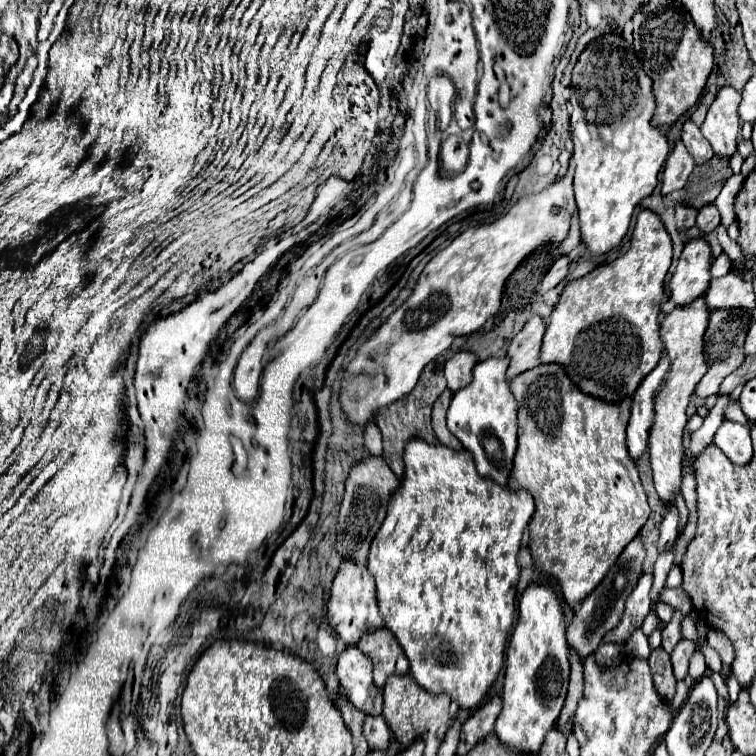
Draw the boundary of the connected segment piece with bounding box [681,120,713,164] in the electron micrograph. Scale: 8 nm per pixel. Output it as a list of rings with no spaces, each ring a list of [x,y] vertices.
[[[687,120],[683,124],[683,132],[681,132],[681,140],[687,146],[687,150],[695,156],[697,164],[707,162],[713,156],[713,148],[709,146],[709,142],[703,138],[703,134],[699,132],[699,126],[693,124],[691,120]]]

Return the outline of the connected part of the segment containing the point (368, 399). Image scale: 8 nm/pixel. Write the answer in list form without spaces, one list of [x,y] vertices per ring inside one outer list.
[[[573,160],[565,176],[561,178],[561,182],[545,188],[535,196],[521,198],[503,218],[491,224],[481,224],[465,230],[445,250],[441,250],[437,256],[433,256],[427,262],[411,296],[357,348],[355,358],[349,362],[343,374],[339,400],[345,418],[353,426],[365,430],[365,426],[375,420],[375,416],[383,406],[389,406],[399,398],[411,394],[411,390],[419,380],[419,374],[431,360],[435,360],[443,350],[447,350],[457,336],[467,336],[477,332],[491,316],[499,312],[503,284],[509,278],[509,274],[517,268],[517,264],[521,264],[531,252],[543,248],[545,244],[559,244],[567,236],[571,214],[575,212],[571,182],[573,182]]]

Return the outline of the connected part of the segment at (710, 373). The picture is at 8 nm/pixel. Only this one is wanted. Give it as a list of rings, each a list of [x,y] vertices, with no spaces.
[[[713,310],[711,318],[709,318],[709,328],[705,332],[705,356],[707,356],[707,374],[699,380],[695,394],[699,398],[707,398],[717,394],[719,384],[723,382],[725,376],[729,376],[735,368],[739,368],[745,360],[745,352],[743,352],[743,342],[745,336],[749,332],[749,324],[753,322],[753,314],[749,314],[747,310]]]

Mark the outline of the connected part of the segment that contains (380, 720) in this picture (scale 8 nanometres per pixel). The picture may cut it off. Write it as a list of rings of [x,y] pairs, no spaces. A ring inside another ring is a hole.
[[[367,716],[363,722],[363,734],[365,734],[371,748],[385,750],[389,746],[391,730],[389,730],[383,716]]]

